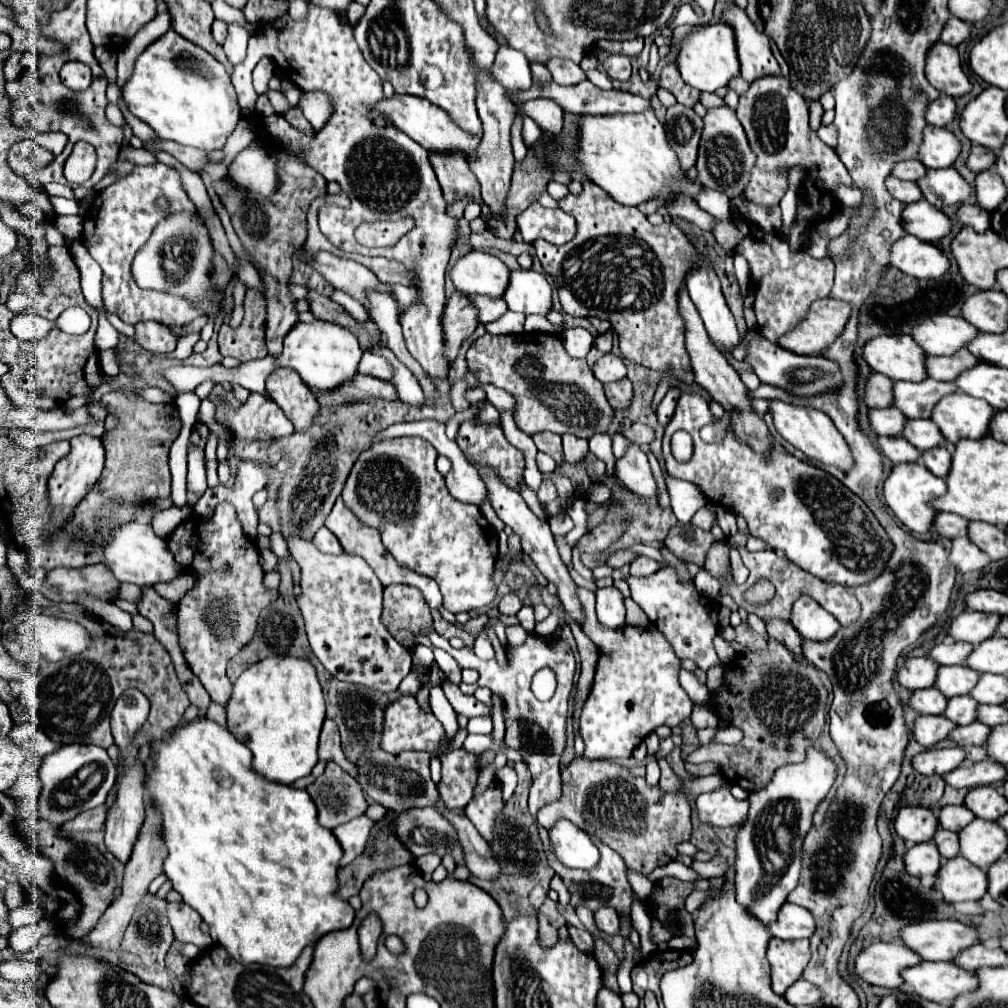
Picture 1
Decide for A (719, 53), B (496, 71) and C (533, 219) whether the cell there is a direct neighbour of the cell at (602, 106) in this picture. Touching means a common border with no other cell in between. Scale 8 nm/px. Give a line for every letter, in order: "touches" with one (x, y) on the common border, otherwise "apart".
A: apart
B: touches (525, 90)
C: apart

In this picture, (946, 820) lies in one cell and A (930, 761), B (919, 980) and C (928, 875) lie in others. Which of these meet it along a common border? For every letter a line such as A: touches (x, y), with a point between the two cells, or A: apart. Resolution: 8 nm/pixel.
A: apart
B: apart
C: apart

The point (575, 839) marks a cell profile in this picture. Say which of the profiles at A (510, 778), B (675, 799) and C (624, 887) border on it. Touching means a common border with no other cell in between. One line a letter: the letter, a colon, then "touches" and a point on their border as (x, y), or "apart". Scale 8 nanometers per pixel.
A: apart
B: touches (572, 823)
C: touches (556, 856)

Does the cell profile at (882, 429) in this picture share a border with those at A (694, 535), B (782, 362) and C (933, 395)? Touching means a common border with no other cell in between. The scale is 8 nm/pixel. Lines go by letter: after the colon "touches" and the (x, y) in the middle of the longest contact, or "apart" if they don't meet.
A: apart
B: apart
C: touches (901, 412)

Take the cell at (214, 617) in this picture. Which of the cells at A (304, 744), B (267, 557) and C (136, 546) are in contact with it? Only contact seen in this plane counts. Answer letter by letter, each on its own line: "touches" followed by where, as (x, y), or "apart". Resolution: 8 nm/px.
A: touches (230, 695)
B: touches (259, 563)
C: touches (174, 555)

